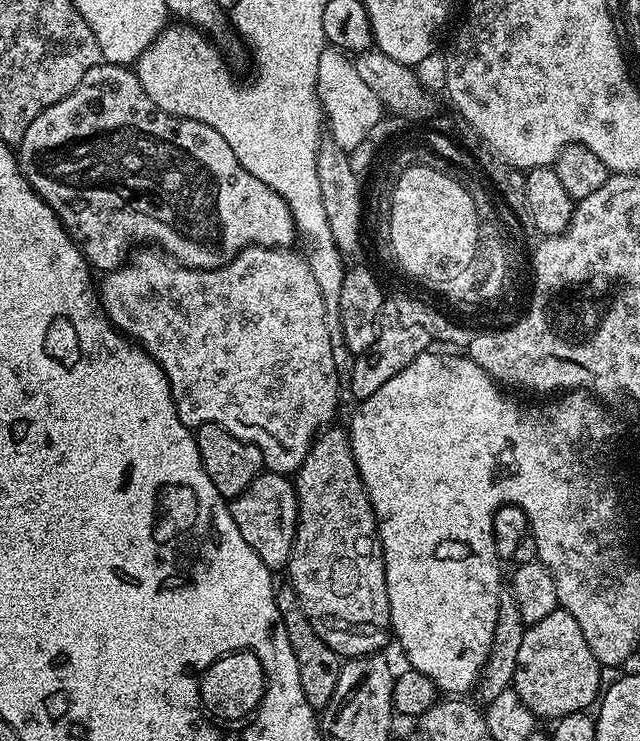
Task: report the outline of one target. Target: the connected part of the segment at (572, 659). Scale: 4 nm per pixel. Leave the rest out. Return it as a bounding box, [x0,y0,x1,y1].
[512,606,602,722]

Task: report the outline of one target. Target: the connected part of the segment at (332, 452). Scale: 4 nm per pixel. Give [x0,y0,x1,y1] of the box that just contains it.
[286,426,393,658]

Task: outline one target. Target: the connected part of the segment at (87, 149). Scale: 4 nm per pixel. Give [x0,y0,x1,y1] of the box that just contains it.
[18,62,298,270]

